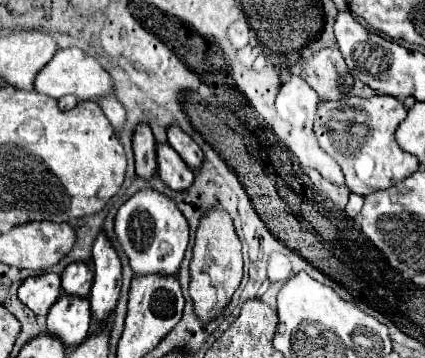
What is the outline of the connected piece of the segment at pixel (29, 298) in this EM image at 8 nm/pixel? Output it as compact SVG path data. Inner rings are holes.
M45 272L41 276L27 278L19 286L19 300L37 316L47 316L47 310L61 296L61 276Z

